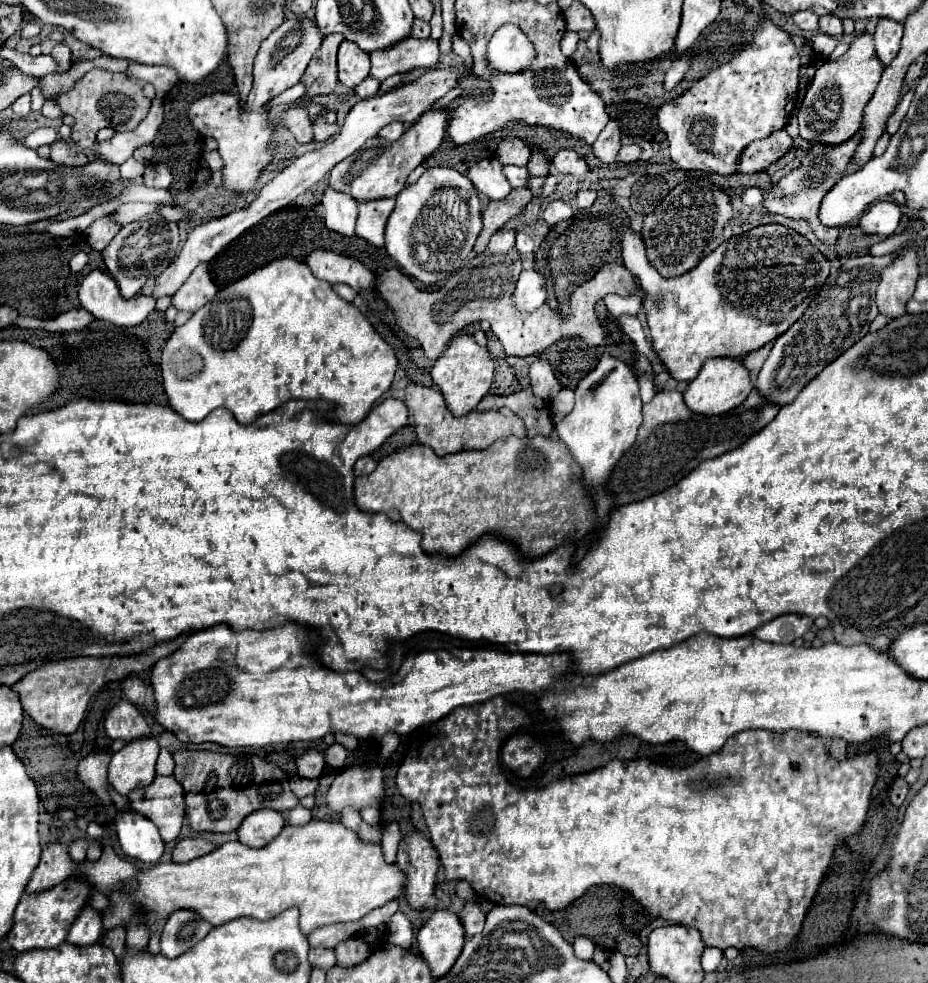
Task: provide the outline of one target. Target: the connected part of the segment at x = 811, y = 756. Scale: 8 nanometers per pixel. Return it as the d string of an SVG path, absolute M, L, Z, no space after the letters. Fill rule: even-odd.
M496 696L476 706L456 708L442 720L442 728L448 728L448 734L444 740L452 742L448 748L444 748L442 754L432 754L428 758L424 756L404 758L404 762L400 764L398 774L396 774L396 786L406 800L420 802L430 838L434 846L438 848L438 854L444 866L446 882L464 880L472 886L472 890L482 900L488 900L492 904L526 904L530 900L538 900L538 902L546 902L548 910L566 908L576 898L580 898L590 886L614 884L614 886L620 886L632 892L634 898L642 906L646 906L646 910L652 916L660 916L664 920L696 928L702 934L706 946L716 946L720 950L728 946L734 946L738 950L752 946L762 952L778 952L792 942L792 938L800 932L806 910L812 904L818 884L830 866L834 844L838 844L840 840L860 830L868 804L870 804L870 792L876 780L876 764L878 764L876 754L860 754L844 762L836 762L834 758L828 756L822 740L816 738L814 734L804 734L798 730L796 732L786 730L782 734L770 732L770 730L752 730L752 732L736 734L718 752L704 756L700 764L694 764L690 768L668 768L648 758L610 760L602 768L596 768L592 772L564 776L560 780L552 780L546 786L522 786L510 780L502 764L500 750L502 750L502 744L512 734L524 732L530 726L532 726L532 720L524 708L520 708L518 704L510 704L502 696ZM478 742L484 742L484 748L476 748Z

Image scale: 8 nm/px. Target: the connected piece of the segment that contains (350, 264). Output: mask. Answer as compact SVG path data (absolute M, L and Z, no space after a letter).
M312 252L306 264L316 278L322 278L330 284L344 282L354 290L374 286L374 274L354 258L344 258L334 252Z

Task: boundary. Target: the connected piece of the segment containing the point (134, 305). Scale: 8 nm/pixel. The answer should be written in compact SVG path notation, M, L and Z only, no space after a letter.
M92 270L82 280L78 298L80 306L94 314L94 318L106 320L116 326L136 326L156 306L156 298L144 294L124 300L116 286L116 280L102 270Z

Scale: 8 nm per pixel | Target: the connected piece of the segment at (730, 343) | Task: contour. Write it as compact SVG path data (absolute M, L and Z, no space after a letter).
M764 224L722 242L712 254L704 256L696 268L676 278L662 278L646 260L644 242L630 226L620 226L620 246L624 266L636 274L646 290L644 310L652 336L652 348L676 380L690 382L698 376L708 358L742 358L784 334L810 306L830 274L830 260L802 234L782 224Z

